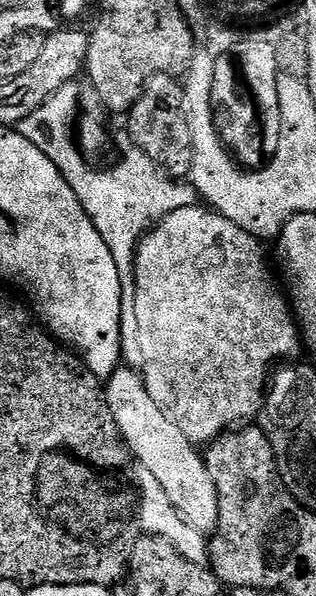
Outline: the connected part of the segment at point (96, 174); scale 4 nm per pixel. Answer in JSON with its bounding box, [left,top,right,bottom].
[18,83,198,287]

